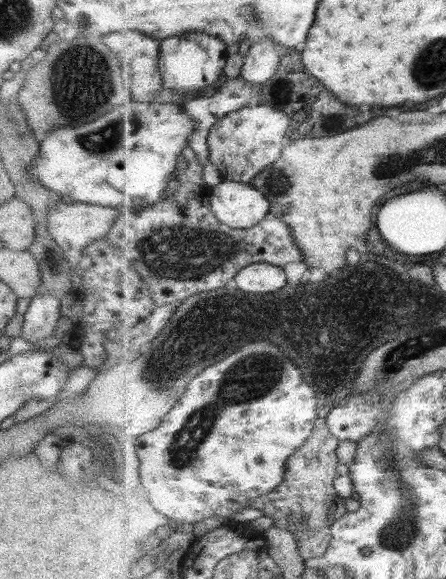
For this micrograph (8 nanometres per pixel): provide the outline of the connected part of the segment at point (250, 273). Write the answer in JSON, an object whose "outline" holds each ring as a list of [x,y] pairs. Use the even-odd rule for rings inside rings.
{"outline":[[[255,263],[243,268],[234,278],[235,286],[253,294],[277,292],[287,285],[283,268],[269,263]]]}

